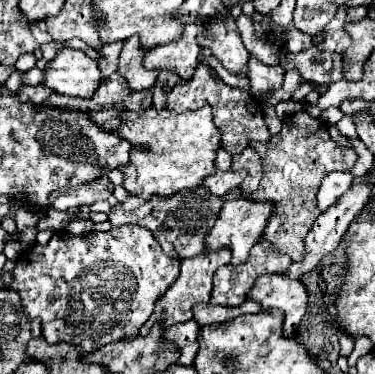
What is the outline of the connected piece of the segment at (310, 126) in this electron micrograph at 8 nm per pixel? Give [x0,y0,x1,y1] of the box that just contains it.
[249,110,357,260]

